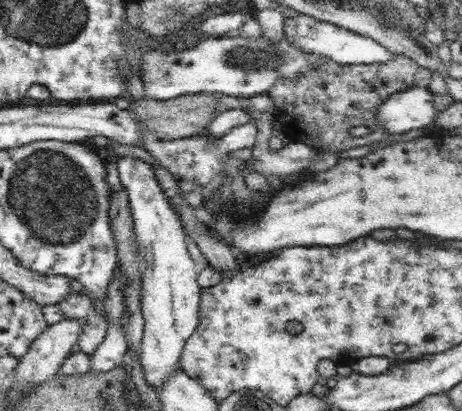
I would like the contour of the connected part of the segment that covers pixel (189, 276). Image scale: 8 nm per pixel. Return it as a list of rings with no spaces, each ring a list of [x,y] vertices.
[[[130,157],[118,160],[121,183],[128,186],[132,196],[134,228],[143,260],[141,309],[145,328],[140,358],[145,379],[154,387],[178,363],[182,346],[198,326],[202,288],[194,271],[195,262],[186,249],[185,230],[163,197],[164,192],[158,187],[150,165]]]

